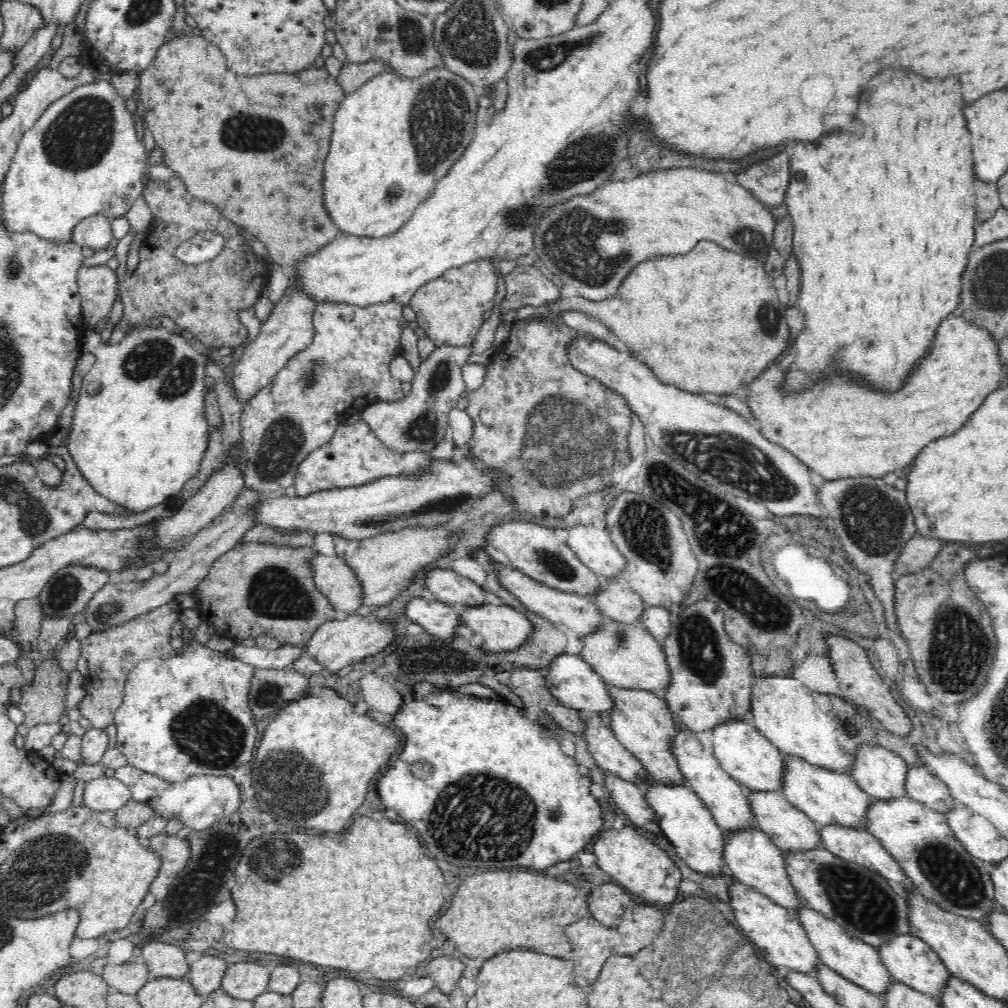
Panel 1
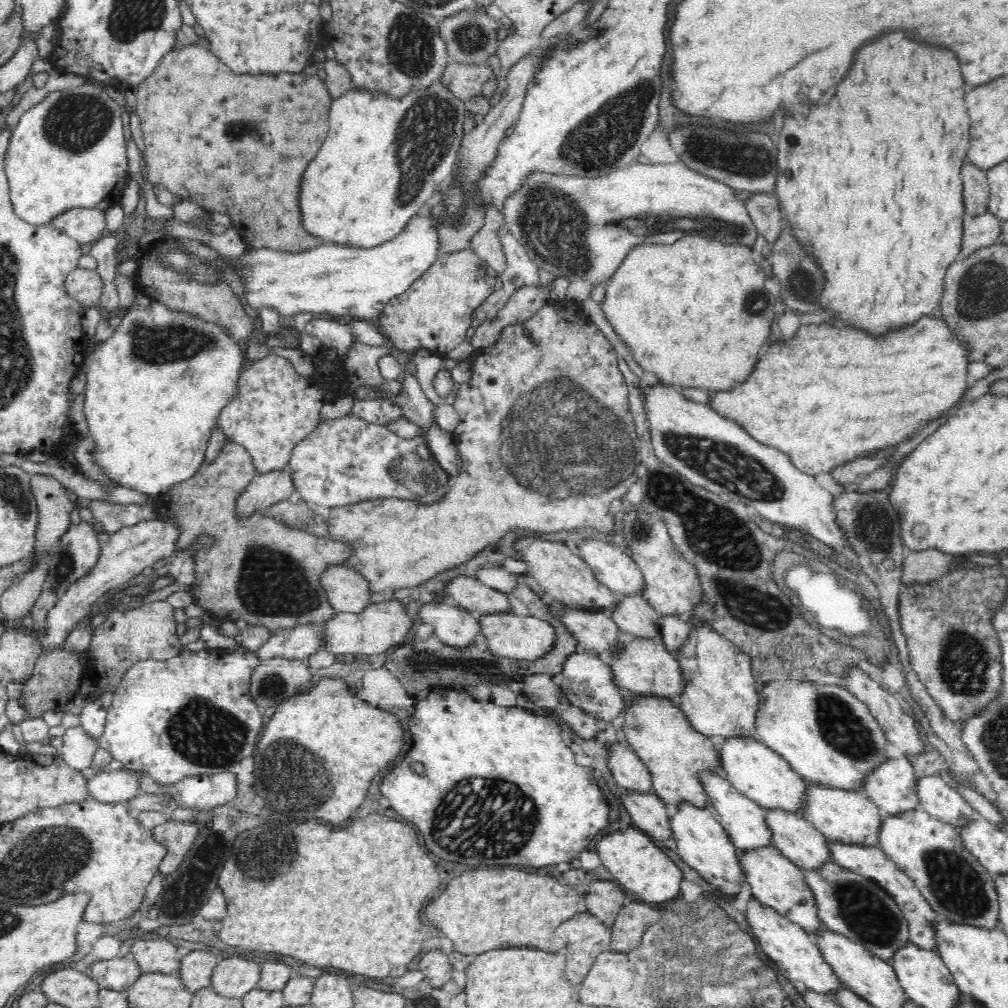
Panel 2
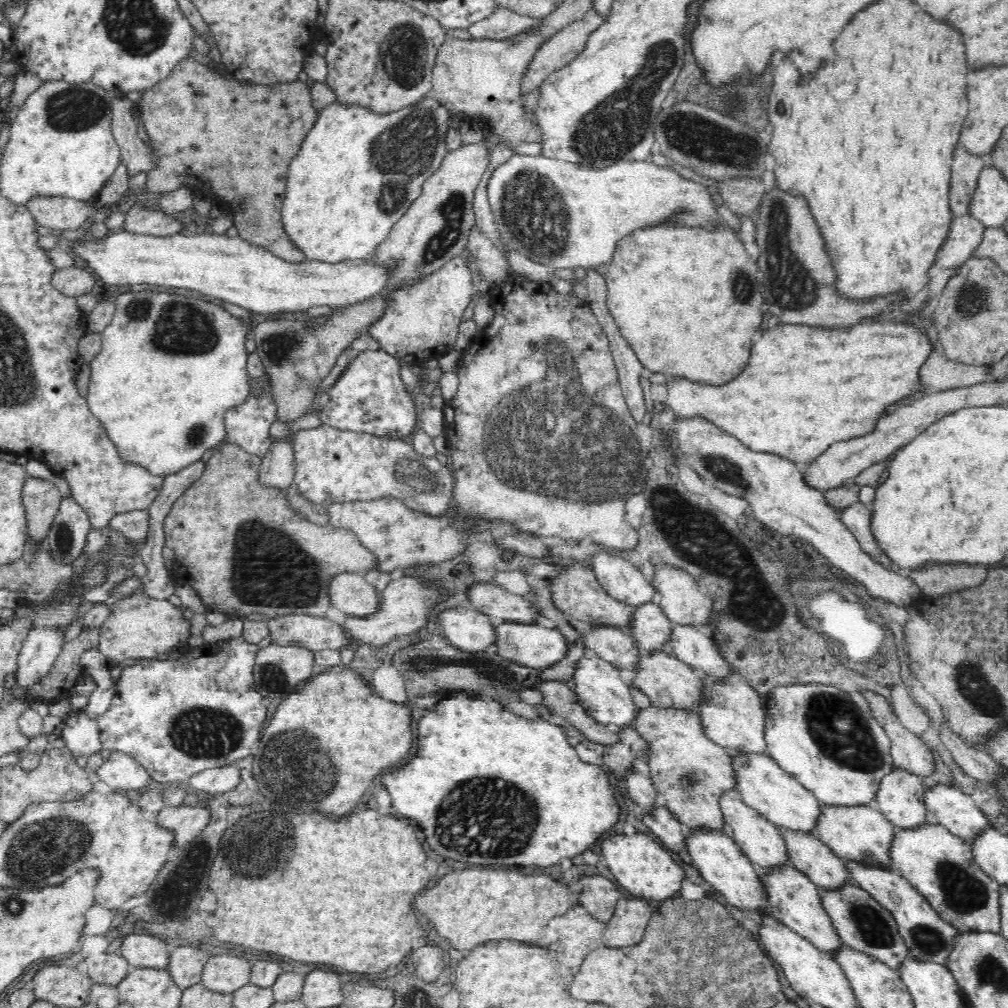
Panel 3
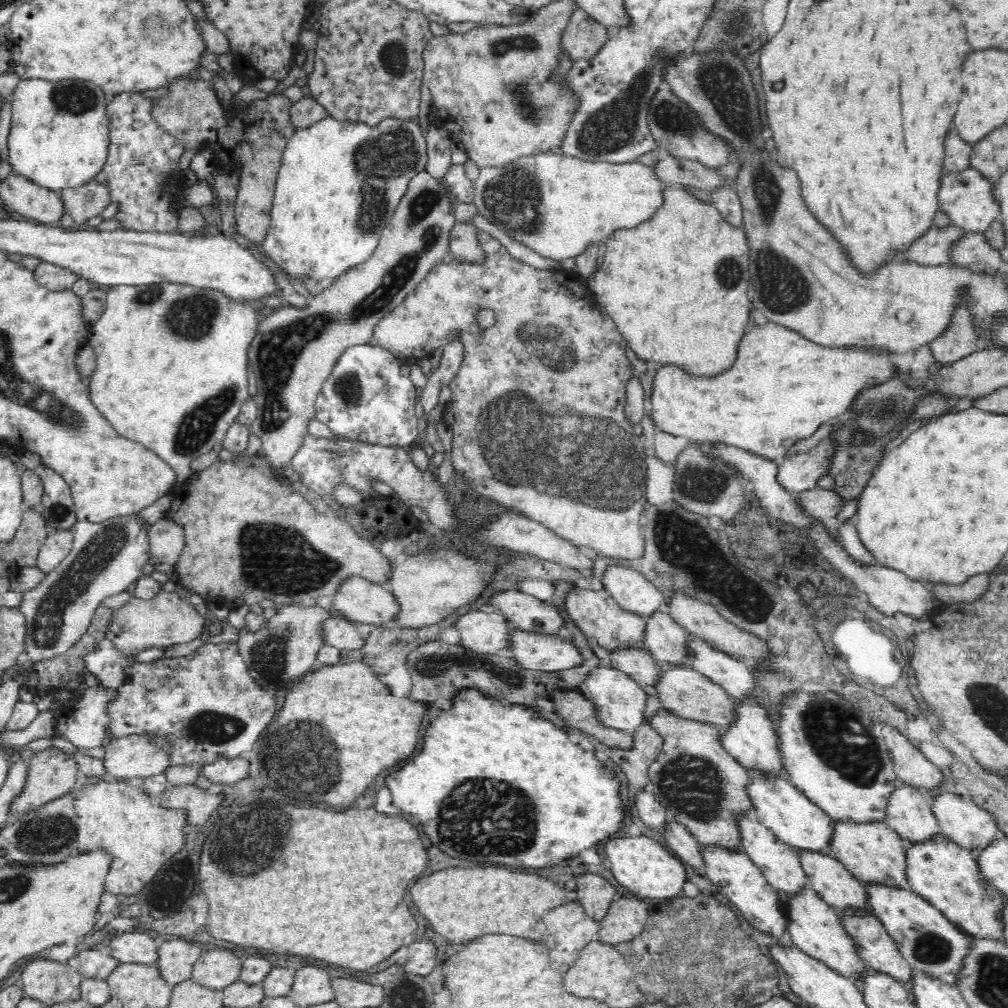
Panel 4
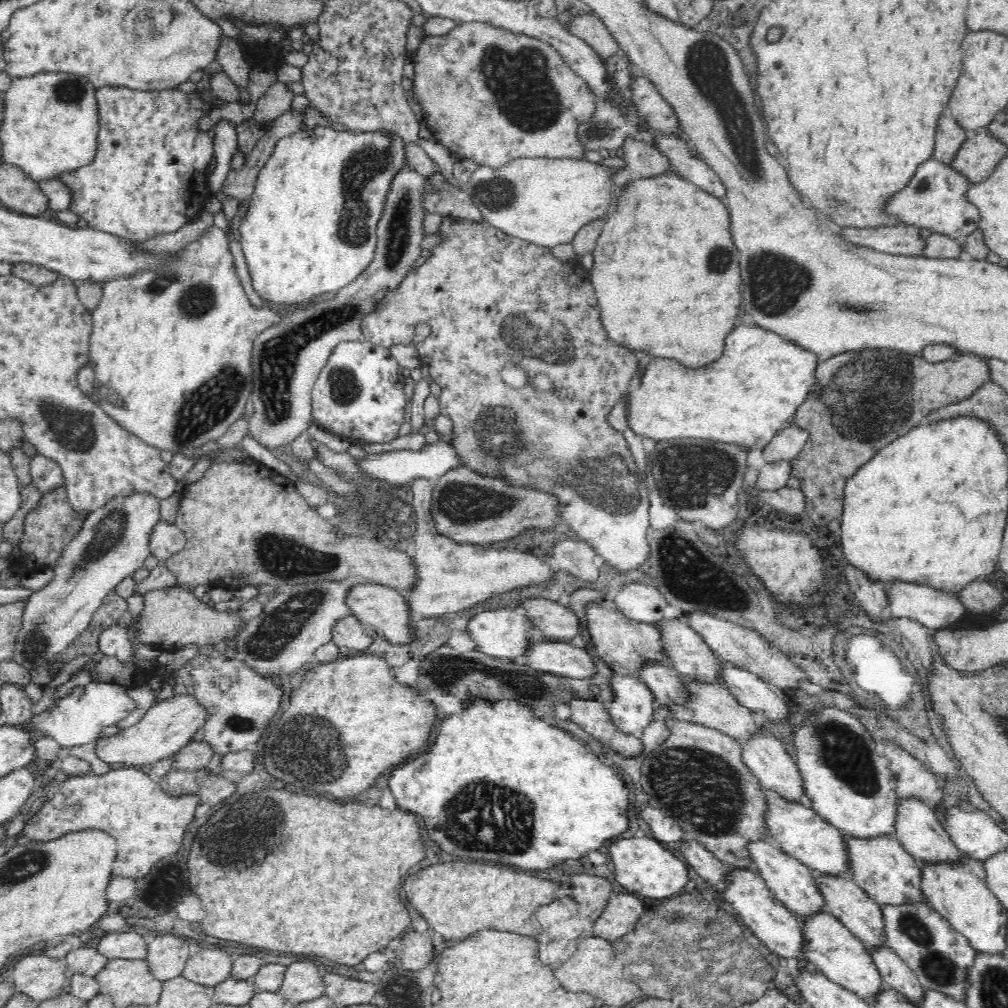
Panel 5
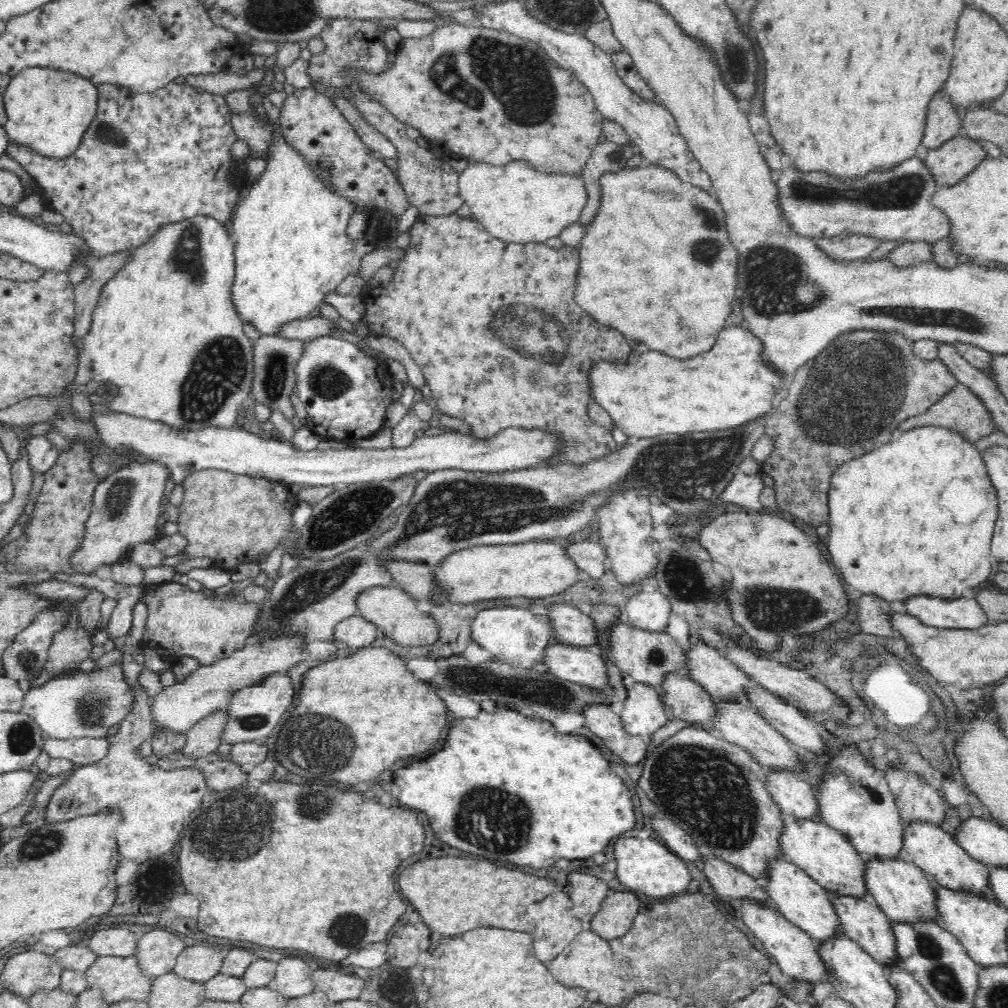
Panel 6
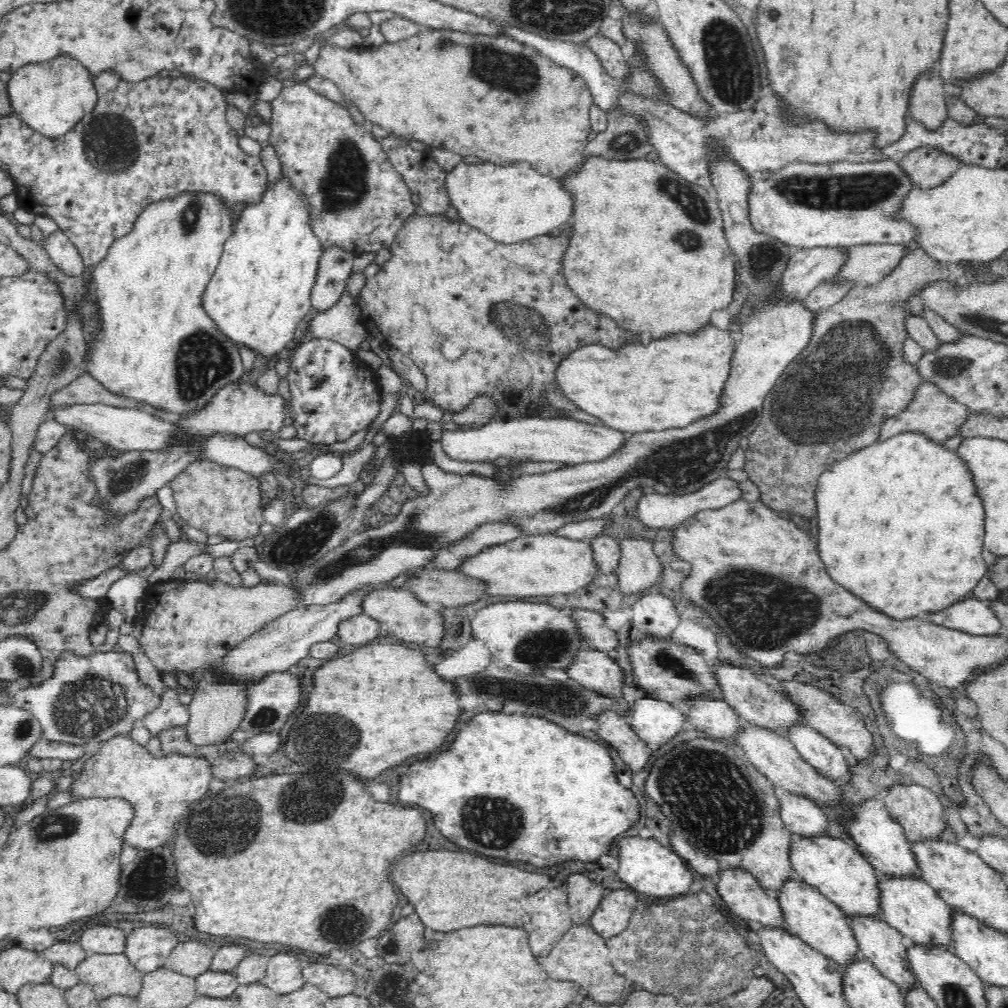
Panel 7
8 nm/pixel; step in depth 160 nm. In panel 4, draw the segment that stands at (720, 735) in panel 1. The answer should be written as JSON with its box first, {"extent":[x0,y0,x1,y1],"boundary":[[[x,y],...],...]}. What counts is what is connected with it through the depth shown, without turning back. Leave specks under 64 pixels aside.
{"extent":[749,772,835,855],"boundary":[[[750,772],[752,782],[749,798],[754,805],[753,817],[768,828],[773,835],[797,852],[830,855],[830,842],[835,830],[833,821],[823,810],[808,801],[800,790],[783,777],[764,777]]]}

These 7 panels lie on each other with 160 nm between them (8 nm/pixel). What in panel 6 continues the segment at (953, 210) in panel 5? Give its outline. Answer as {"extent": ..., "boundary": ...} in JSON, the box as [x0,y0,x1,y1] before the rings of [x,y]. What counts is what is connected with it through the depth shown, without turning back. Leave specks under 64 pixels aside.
{"extent":[775,157,948,244],"boundary":[[[919,157],[901,160],[888,169],[870,169],[868,174],[858,176],[858,178],[840,178],[821,170],[800,170],[792,163],[788,163],[777,175],[780,177],[778,180],[775,179],[779,215],[787,228],[798,237],[814,242],[819,239],[837,237],[865,237],[880,241],[880,243],[904,240],[904,243],[930,244],[946,239],[948,236],[948,221],[940,211],[930,206],[928,201],[939,186],[928,175]]]}

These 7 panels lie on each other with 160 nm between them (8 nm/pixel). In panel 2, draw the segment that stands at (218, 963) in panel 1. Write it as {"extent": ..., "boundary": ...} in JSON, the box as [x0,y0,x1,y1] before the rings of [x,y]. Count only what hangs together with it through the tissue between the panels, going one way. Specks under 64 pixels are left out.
{"extent":[178,950,218,993],"boundary":[[[192,950],[179,959],[178,973],[184,986],[195,993],[199,988],[210,986],[210,975],[218,960],[214,954]]]}

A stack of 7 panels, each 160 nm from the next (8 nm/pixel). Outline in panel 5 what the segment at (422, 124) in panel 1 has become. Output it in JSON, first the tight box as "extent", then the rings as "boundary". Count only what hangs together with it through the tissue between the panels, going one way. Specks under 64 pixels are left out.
{"extent":[235,128,405,312],"boundary":[[[324,128],[310,130],[310,132],[298,130],[295,133],[275,140],[272,152],[268,155],[266,162],[258,169],[258,174],[256,174],[254,191],[252,196],[246,200],[248,202],[248,210],[246,210],[244,218],[237,218],[235,224],[237,240],[240,242],[242,252],[244,252],[244,258],[246,258],[246,268],[248,268],[252,290],[263,300],[262,304],[264,306],[282,312],[304,309],[305,307],[310,307],[316,298],[333,295],[336,291],[348,286],[348,284],[354,282],[356,278],[366,272],[377,249],[375,224],[384,212],[384,203],[386,202],[388,188],[390,188],[390,179],[405,164],[403,162],[405,159],[403,158],[403,144],[404,142],[401,138],[392,136],[385,131],[352,133],[348,130]]]}

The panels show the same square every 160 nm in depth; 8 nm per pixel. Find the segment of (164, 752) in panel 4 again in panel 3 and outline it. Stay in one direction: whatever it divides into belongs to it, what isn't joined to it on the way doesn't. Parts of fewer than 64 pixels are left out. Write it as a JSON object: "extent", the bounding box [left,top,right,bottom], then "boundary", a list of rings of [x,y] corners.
{"extent":[96,750,152,791],"boundary":[[[120,750],[112,751],[96,773],[113,791],[138,790],[152,782],[148,769]]]}

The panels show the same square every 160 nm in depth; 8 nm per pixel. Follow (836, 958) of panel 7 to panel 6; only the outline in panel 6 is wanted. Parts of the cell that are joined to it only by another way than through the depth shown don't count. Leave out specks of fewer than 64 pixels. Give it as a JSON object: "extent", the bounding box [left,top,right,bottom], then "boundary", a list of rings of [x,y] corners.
{"extent":[765,859,844,943],"boundary":[[[780,859],[771,863],[767,878],[768,884],[765,888],[774,908],[788,922],[808,934],[810,939],[824,943],[843,936],[844,932],[834,903],[831,902],[830,892],[806,876],[801,868]]]}

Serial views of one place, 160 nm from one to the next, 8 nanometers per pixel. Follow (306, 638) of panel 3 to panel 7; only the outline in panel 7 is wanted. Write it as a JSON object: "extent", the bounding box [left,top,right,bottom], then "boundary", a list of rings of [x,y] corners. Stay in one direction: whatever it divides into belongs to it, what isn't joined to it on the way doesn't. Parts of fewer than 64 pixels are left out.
{"extent":[337,612,380,649],"boundary":[[[363,612],[343,620],[338,626],[337,635],[348,649],[352,649],[378,641],[378,632],[380,632],[380,623]]]}

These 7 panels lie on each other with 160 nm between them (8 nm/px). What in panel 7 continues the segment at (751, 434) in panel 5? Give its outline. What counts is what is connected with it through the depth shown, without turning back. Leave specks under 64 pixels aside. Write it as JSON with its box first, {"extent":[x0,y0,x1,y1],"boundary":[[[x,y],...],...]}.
{"extent":[553,324,735,434],"boundary":[[[708,324],[692,332],[675,332],[653,338],[648,346],[641,344],[637,336],[618,346],[618,350],[600,343],[586,343],[572,349],[559,360],[553,370],[553,378],[556,389],[576,410],[598,418],[607,427],[630,434],[658,432],[686,426],[690,420],[710,414],[716,408],[716,400],[731,367],[735,342],[734,330],[722,330]]]}

